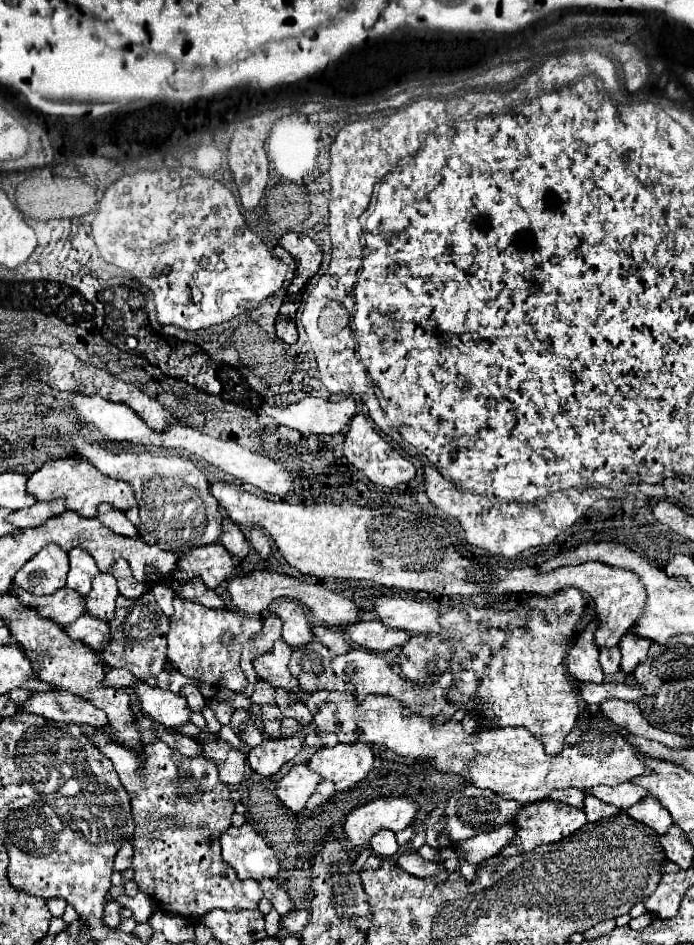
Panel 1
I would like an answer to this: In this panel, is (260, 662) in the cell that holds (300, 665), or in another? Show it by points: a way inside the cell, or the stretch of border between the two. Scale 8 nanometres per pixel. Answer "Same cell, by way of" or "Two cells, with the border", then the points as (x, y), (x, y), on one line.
Two cells, with the border (294, 650), (288, 668), (290, 674), (299, 682), (299, 687), (307, 693)

